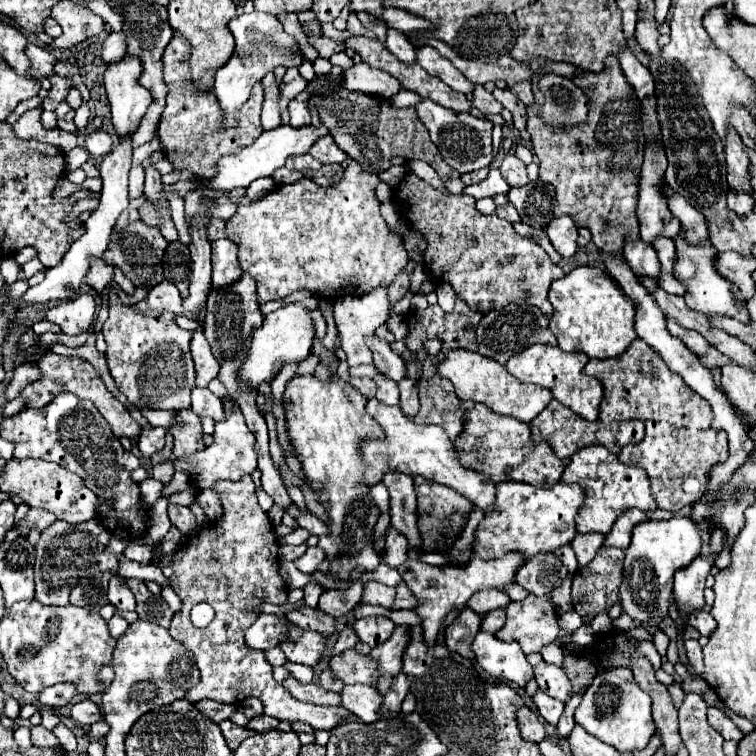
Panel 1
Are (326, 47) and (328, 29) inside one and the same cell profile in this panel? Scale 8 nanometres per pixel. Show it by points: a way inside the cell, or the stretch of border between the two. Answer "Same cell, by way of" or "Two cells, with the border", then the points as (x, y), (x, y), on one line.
Two cells, with the border (323, 35), (327, 36), (328, 38), (331, 38), (332, 40), (337, 40), (338, 42), (345, 43)

